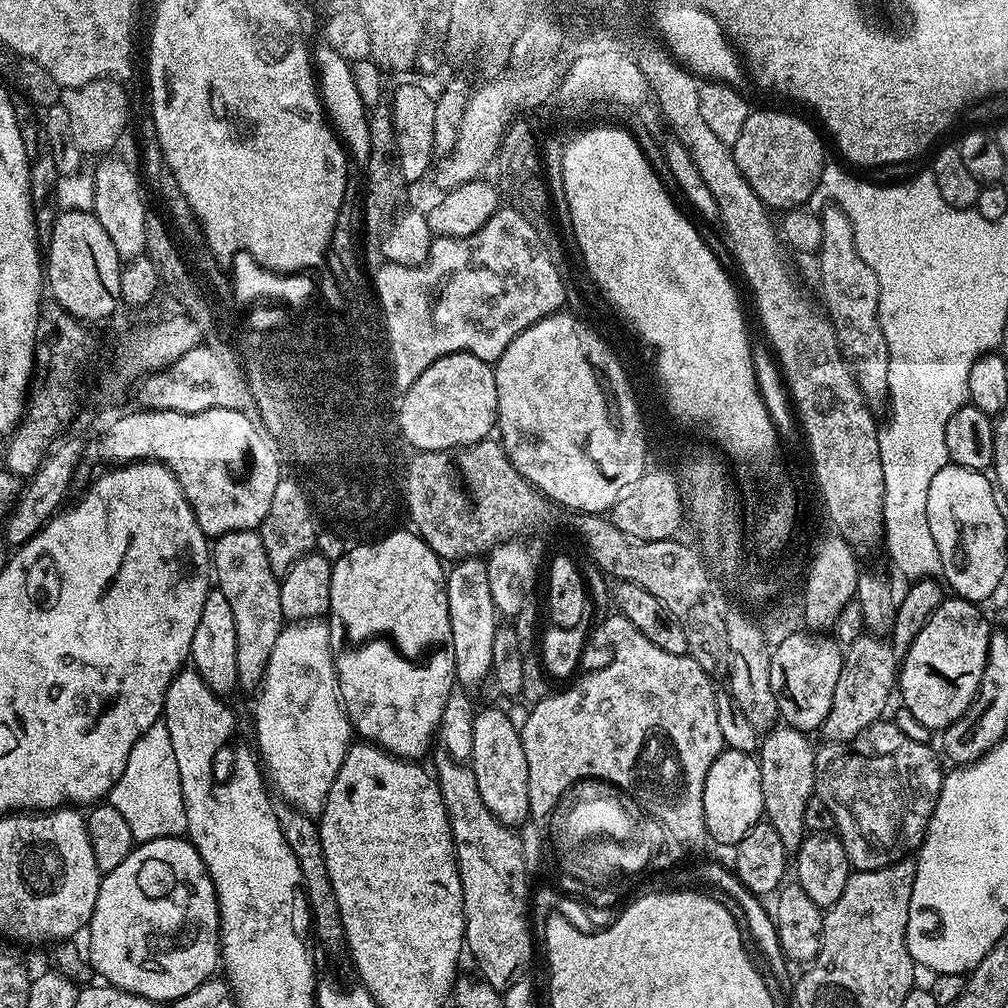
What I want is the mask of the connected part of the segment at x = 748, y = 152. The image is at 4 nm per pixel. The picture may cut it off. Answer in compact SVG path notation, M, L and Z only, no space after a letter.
M780 110L751 111L743 123L739 138L732 145L732 153L743 177L749 182L751 189L759 196L759 200L773 211L793 211L805 207L814 194L817 195L821 176L827 167L828 158L824 144L817 132L798 117L784 115Z

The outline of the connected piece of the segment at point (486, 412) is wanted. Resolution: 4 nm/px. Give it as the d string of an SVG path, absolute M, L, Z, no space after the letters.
M455 352L434 361L412 384L405 394L399 412L399 435L403 443L422 452L450 452L469 448L480 440L487 440L493 435L498 424L498 386L493 365L486 360L479 360L469 352Z

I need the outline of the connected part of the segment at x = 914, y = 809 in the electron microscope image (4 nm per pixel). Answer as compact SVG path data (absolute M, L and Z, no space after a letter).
M884 718L884 719L881 719L877 723L870 725L869 728L867 728L866 730L862 730L862 734L858 734L856 737L854 737L854 739L847 741L847 743L845 743L843 746L837 747L840 749L838 749L837 752L834 753L833 756L829 758L829 760L828 760L828 784L830 787L832 787L833 794L836 795L837 801L835 800L835 803L837 805L839 805L839 807L841 809L843 809L842 807L844 807L845 810L848 811L850 815L852 815L852 820L854 823L856 823L856 828L858 831L860 831L860 836L862 839L864 839L865 846L868 847L869 850L872 851L874 855L876 855L876 856L856 856L856 855L853 855L850 860L850 864L853 869L870 870L871 868L881 868L882 866L886 866L887 864L892 863L893 860L905 859L905 857L907 857L909 854L915 853L917 851L917 849L919 849L920 845L923 844L924 835L926 834L926 830L928 829L928 823L930 822L930 818L932 817L932 811L934 810L934 806L936 805L936 799L938 799L938 797L940 797L940 791L942 790L942 782L944 781L944 778L946 775L945 769L943 769L943 770L940 769L941 757L938 755L938 752L937 752L938 757L936 757L936 752L934 749L931 748L930 745L931 745L931 743L925 742L923 740L915 740L914 738L910 738L906 733L903 732L903 730L901 730L899 728L898 725L896 725L895 722L893 722L891 719Z

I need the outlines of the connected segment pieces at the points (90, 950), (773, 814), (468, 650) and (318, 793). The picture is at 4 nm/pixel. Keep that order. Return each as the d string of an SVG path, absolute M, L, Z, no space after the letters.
M163 836L137 843L129 853L128 857L119 863L114 870L103 873L98 890L98 902L94 902L94 914L90 918L86 929L88 936L88 948L86 944L86 956L93 969L100 972L105 981L113 988L121 988L127 992L133 992L136 996L145 996L151 1000L161 1002L175 1002L181 1000L190 990L202 986L202 982L213 979L212 972L221 963L220 959L220 903L216 897L216 886L208 872L207 865L204 864L199 850L192 844L191 840L184 836Z
M776 726L763 737L758 748L758 759L762 770L762 792L764 794L764 816L790 850L796 850L804 841L806 829L804 815L807 803L817 791L816 752L809 737L798 728Z
M469 558L455 561L446 572L446 602L450 610L450 634L454 642L456 679L461 685L480 684L492 674L494 634L498 627L498 611L490 592L488 561Z
M317 618L314 620L299 620L297 622L288 622L285 623L284 629L281 630L281 632L278 634L278 642L274 642L274 650L270 650L270 662L266 666L266 670L264 671L264 683L260 685L258 689L258 695L260 695L260 701L256 704L256 740L258 743L260 743L260 752L259 755L262 757L264 755L263 763L266 765L266 772L267 775L270 777L272 775L272 780L274 783L276 783L276 788L278 791L281 792L283 799L287 801L287 803L291 804L293 808L298 808L300 811L306 813L308 816L311 816L313 818L319 817L320 813L324 810L324 803L328 800L328 791L330 790L330 786L334 783L336 780L336 775L338 774L338 770L342 766L342 762L344 761L344 756L348 753L349 747L350 747L350 739L348 740L348 735L353 735L354 729L352 726L352 721L348 719L348 713L345 709L343 699L340 695L340 679L338 678L338 674L336 673L336 661L334 659L334 649L332 646L332 637L330 635L330 628L327 623L323 619Z

